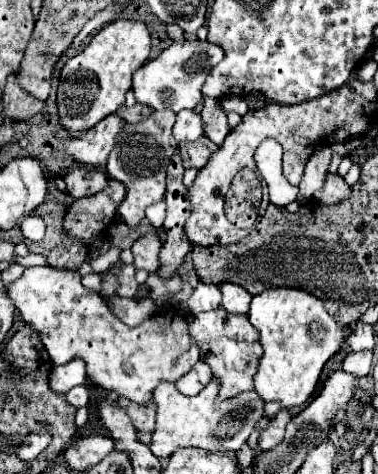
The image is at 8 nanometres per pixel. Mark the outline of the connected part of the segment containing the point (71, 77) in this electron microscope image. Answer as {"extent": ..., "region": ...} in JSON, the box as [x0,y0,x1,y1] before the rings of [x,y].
{"extent":[57,20,151,136],"region":[[[115,20],[99,30],[87,48],[67,60],[61,70],[57,90],[57,112],[61,126],[71,136],[81,136],[93,128],[99,120],[113,114],[125,104],[125,94],[131,88],[131,76],[139,70],[151,52],[151,36],[143,22],[137,20]]]}

